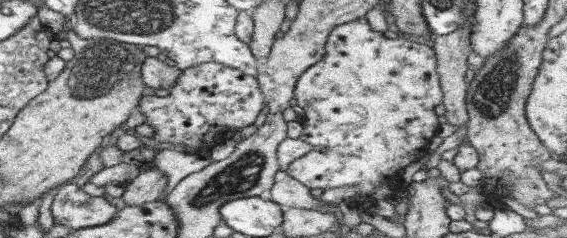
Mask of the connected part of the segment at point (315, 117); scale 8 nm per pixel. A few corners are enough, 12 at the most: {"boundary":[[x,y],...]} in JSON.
{"boundary":[[360,17],[299,76],[285,172],[374,189],[439,130],[432,45]]}

